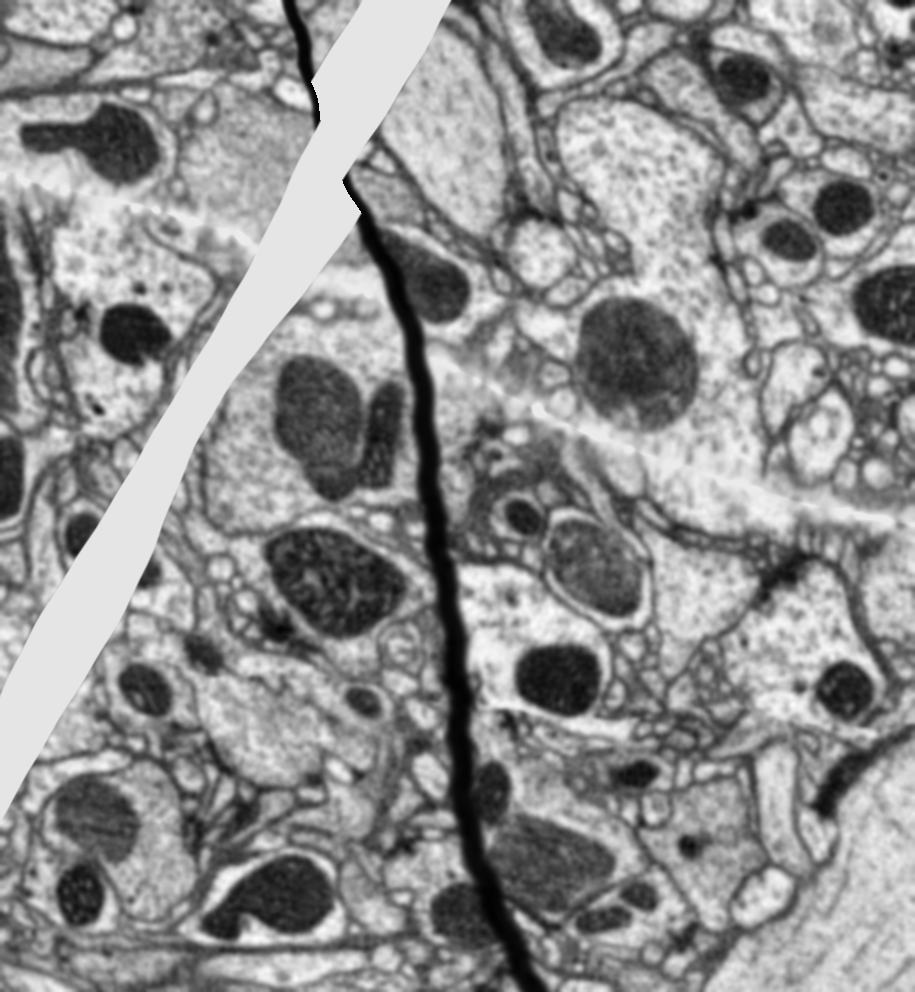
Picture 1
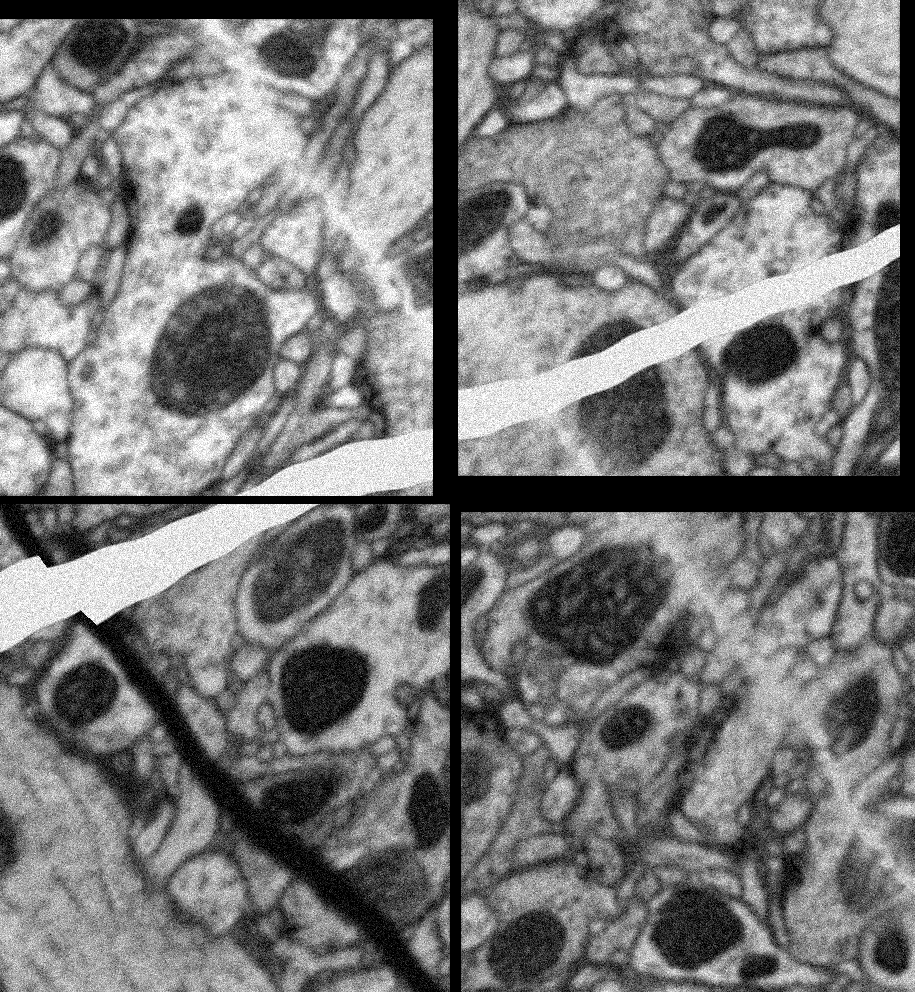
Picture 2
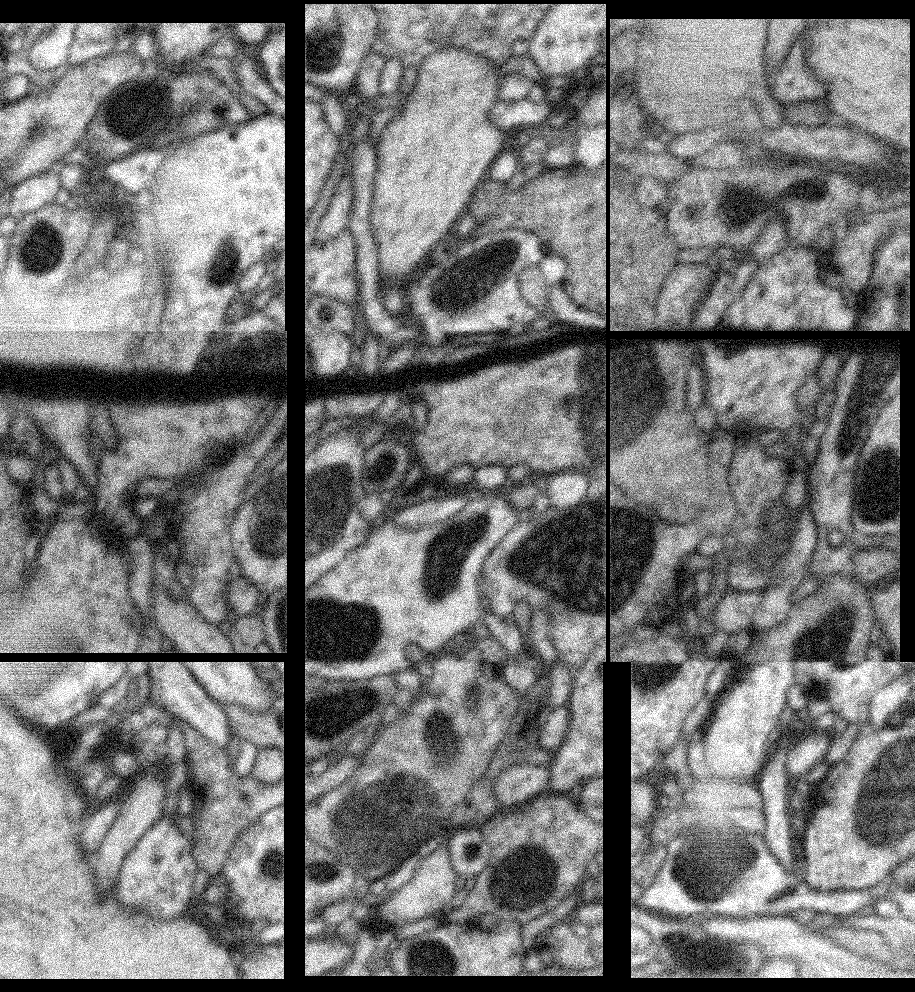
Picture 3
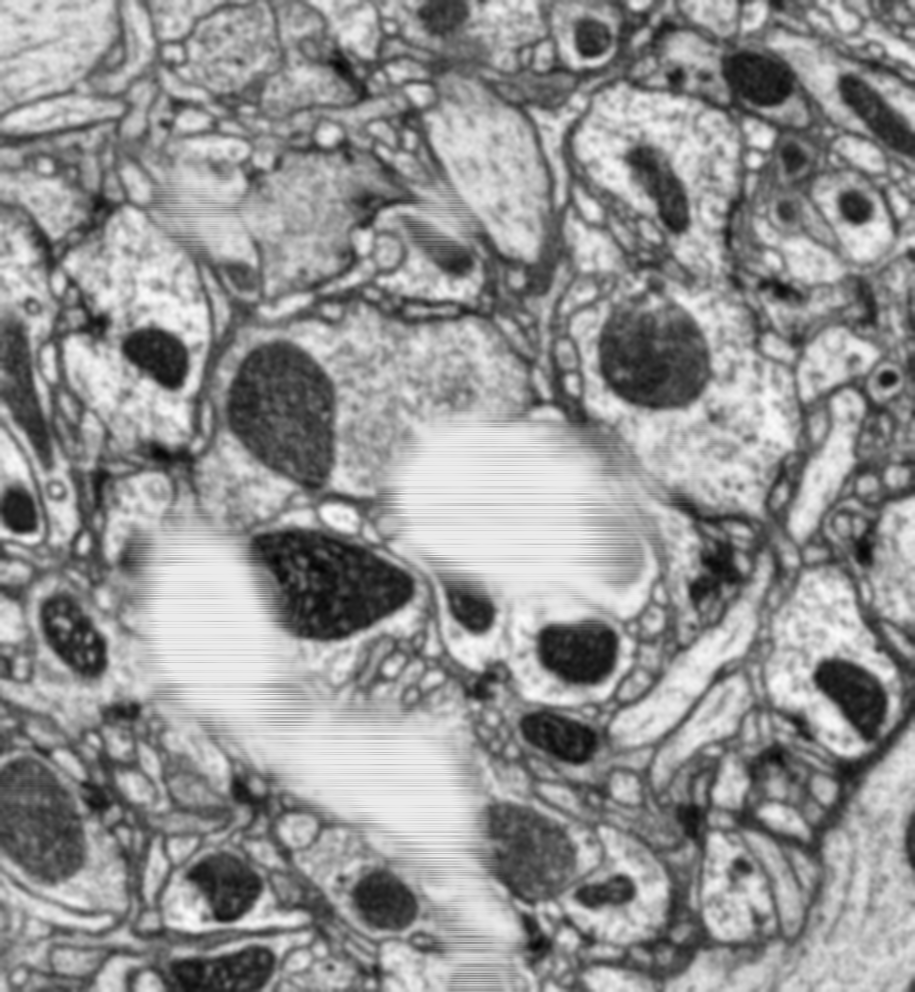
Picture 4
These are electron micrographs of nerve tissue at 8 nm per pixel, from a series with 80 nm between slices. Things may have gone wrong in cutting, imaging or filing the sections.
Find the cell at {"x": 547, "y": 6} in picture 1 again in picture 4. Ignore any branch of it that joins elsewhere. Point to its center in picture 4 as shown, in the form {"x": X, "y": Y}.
{"x": 587, "y": 38}

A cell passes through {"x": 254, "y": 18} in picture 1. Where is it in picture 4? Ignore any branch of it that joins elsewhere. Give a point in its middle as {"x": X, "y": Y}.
{"x": 352, "y": 20}

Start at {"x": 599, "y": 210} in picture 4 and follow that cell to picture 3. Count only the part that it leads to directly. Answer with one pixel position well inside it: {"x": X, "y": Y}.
{"x": 336, "y": 215}

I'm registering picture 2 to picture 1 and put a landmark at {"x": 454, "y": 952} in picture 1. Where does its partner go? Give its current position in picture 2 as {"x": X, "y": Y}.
{"x": 539, "y": 983}

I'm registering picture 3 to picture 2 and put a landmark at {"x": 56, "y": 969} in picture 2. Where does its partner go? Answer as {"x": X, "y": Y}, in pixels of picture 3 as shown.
{"x": 25, "y": 945}

